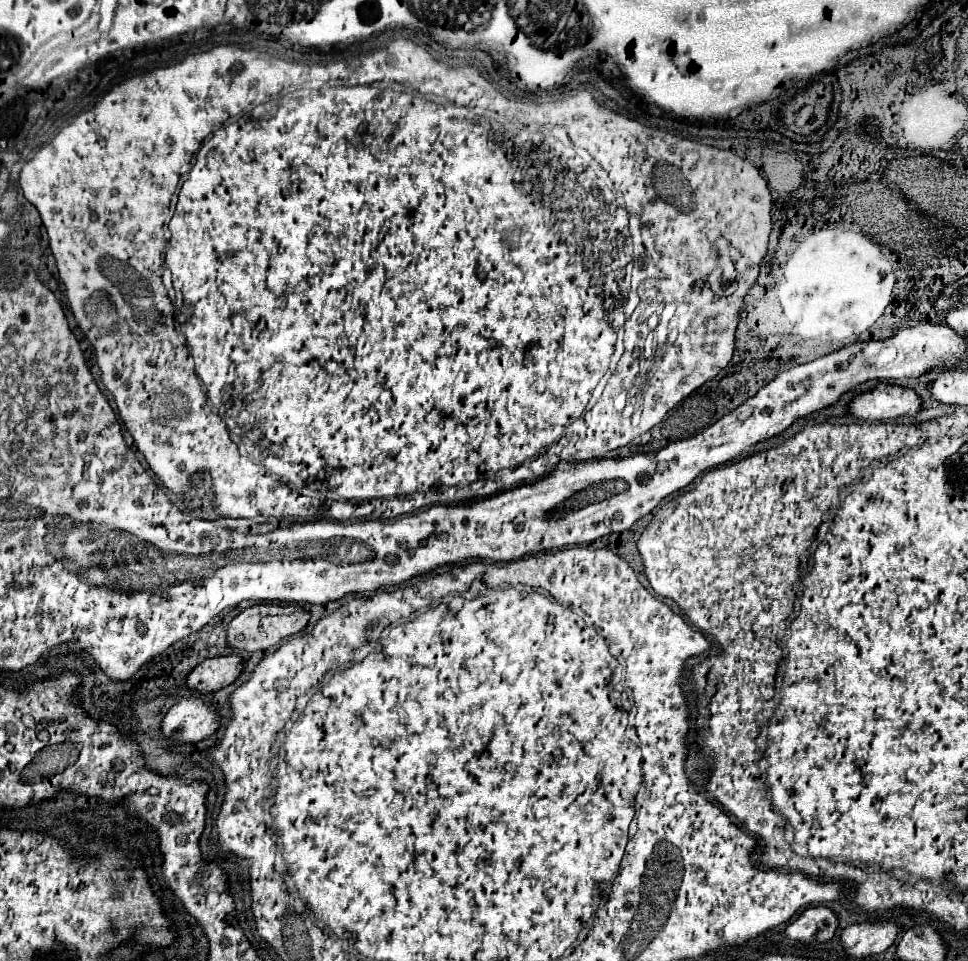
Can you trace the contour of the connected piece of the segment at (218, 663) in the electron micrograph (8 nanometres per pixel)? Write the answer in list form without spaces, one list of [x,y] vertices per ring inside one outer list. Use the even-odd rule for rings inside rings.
[[[225,655],[205,659],[195,667],[195,671],[187,677],[187,687],[209,695],[215,693],[239,679],[243,671],[243,659],[239,655]]]

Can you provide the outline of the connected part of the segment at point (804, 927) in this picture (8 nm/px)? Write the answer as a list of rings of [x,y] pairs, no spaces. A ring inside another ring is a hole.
[[[809,907],[805,909],[789,927],[785,929],[785,935],[795,941],[805,941],[805,943],[819,943],[819,941],[829,941],[835,937],[839,927],[837,915],[825,907]]]

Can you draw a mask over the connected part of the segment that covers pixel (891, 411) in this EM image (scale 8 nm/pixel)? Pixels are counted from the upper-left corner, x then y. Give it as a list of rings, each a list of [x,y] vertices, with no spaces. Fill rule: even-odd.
[[[879,383],[877,389],[873,389],[871,393],[857,395],[851,401],[849,411],[857,419],[877,423],[899,419],[905,415],[915,417],[921,411],[921,405],[923,401],[913,389]]]

